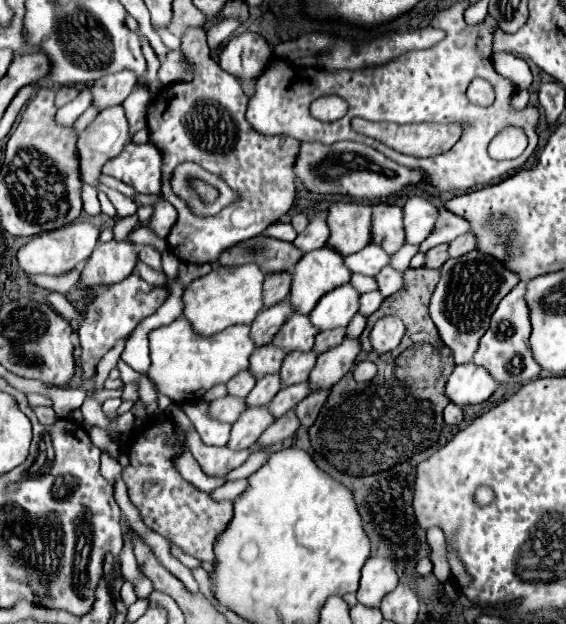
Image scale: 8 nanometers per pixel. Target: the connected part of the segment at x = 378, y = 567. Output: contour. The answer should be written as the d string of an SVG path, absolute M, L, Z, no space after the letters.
M370 557L362 567L358 601L366 607L380 607L380 597L398 585L394 561L388 557Z

